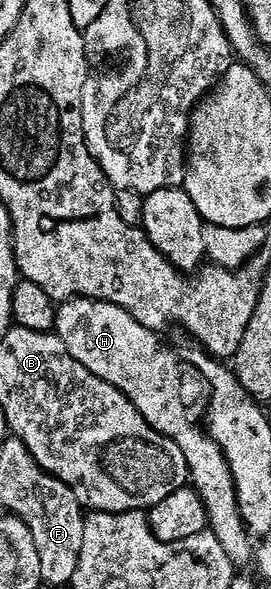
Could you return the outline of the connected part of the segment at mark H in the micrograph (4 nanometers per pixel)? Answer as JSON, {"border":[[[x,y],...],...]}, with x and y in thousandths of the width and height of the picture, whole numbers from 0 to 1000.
{"border":[[[310,504],[229,513],[210,521],[203,565],[232,579],[247,599],[262,599],[292,620],[306,620],[351,640],[395,647],[395,654],[439,660],[587,737],[646,749],[646,756],[675,762],[705,825],[749,851],[771,879],[768,900],[808,919],[808,925],[823,925],[823,939],[838,939],[863,964],[889,966],[915,956],[923,961],[941,949],[941,922],[889,876],[852,800],[768,730],[712,720],[683,693],[683,677],[668,672],[672,618],[642,598],[638,604],[594,584],[598,570],[513,552],[513,545],[498,545],[498,538],[483,538],[483,531],[439,518]]]}

